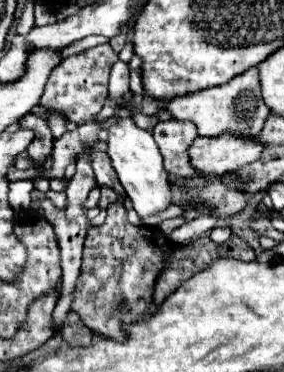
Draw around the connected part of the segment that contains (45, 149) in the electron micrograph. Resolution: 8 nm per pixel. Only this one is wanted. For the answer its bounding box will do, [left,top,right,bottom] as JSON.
[19,113,53,165]

